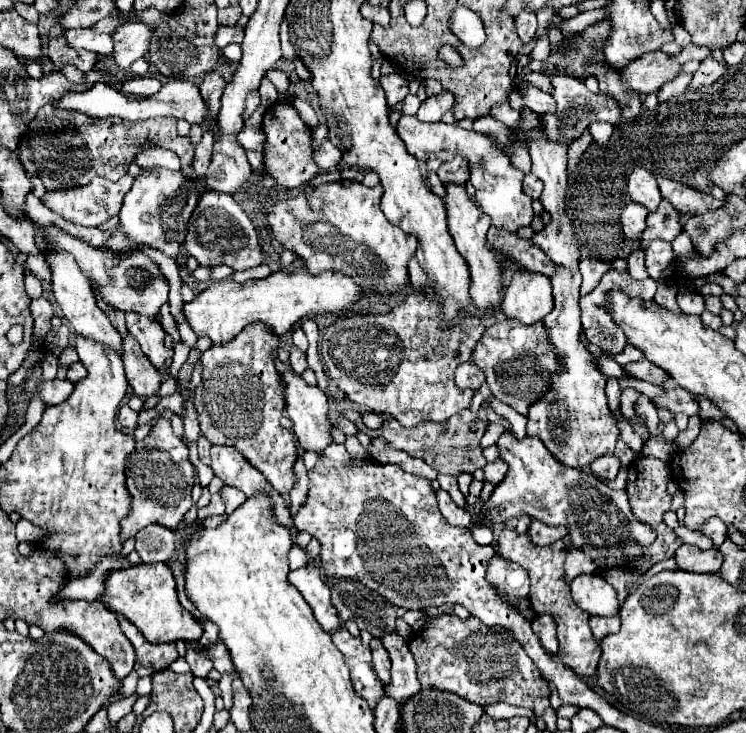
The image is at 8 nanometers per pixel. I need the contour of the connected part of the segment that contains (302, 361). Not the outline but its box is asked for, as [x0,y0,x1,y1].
[290,347,306,375]

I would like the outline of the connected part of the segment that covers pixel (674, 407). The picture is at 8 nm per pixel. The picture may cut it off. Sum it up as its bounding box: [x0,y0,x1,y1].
[652,379,698,417]

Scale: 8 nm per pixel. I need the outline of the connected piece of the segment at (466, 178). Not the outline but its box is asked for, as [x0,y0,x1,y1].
[438,155,474,197]

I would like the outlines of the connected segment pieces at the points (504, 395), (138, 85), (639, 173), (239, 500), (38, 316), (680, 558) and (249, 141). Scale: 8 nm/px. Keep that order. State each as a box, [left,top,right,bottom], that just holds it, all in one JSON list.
[[472,319,556,415],[122,77,160,95],[628,167,662,211],[220,487,246,515],[30,297,54,341],[676,545,722,573],[236,127,266,153]]

